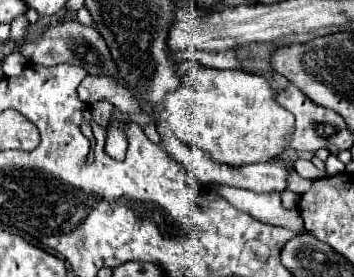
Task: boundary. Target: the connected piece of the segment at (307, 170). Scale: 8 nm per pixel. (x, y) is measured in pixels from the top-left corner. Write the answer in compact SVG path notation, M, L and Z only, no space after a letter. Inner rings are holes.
M298 158L298 160L294 162L294 168L296 168L296 172L300 172L300 176L310 178L310 180L314 180L316 176L326 176L326 174L320 172L310 160L304 160L304 158Z

